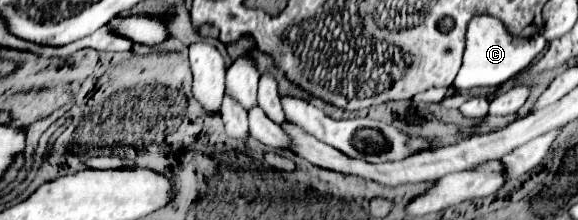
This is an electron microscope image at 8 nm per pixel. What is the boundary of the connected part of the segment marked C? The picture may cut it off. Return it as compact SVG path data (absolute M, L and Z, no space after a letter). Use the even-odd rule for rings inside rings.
M475 16L465 34L465 50L462 66L454 79L455 90L469 88L497 88L513 78L517 72L525 70L537 54L545 48L545 38L541 34L531 38L519 38L507 34L507 28L499 22L499 18L491 16Z

